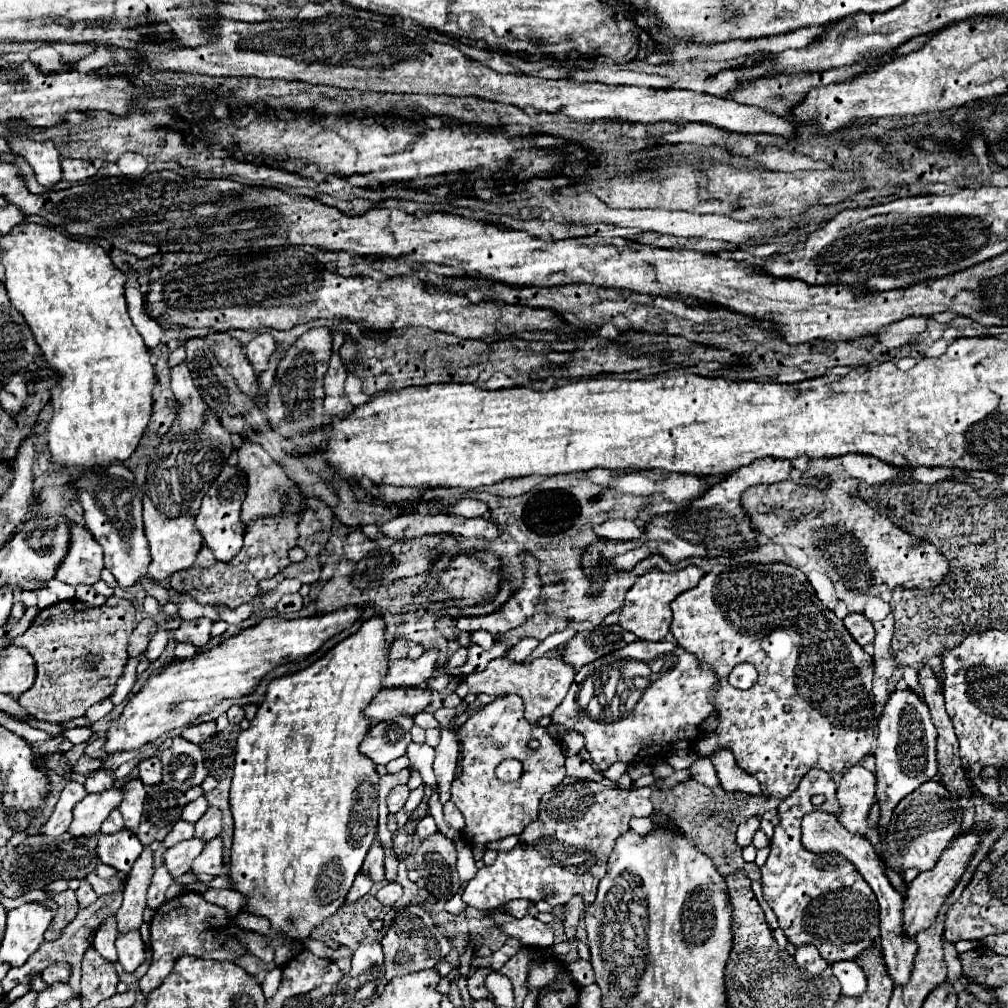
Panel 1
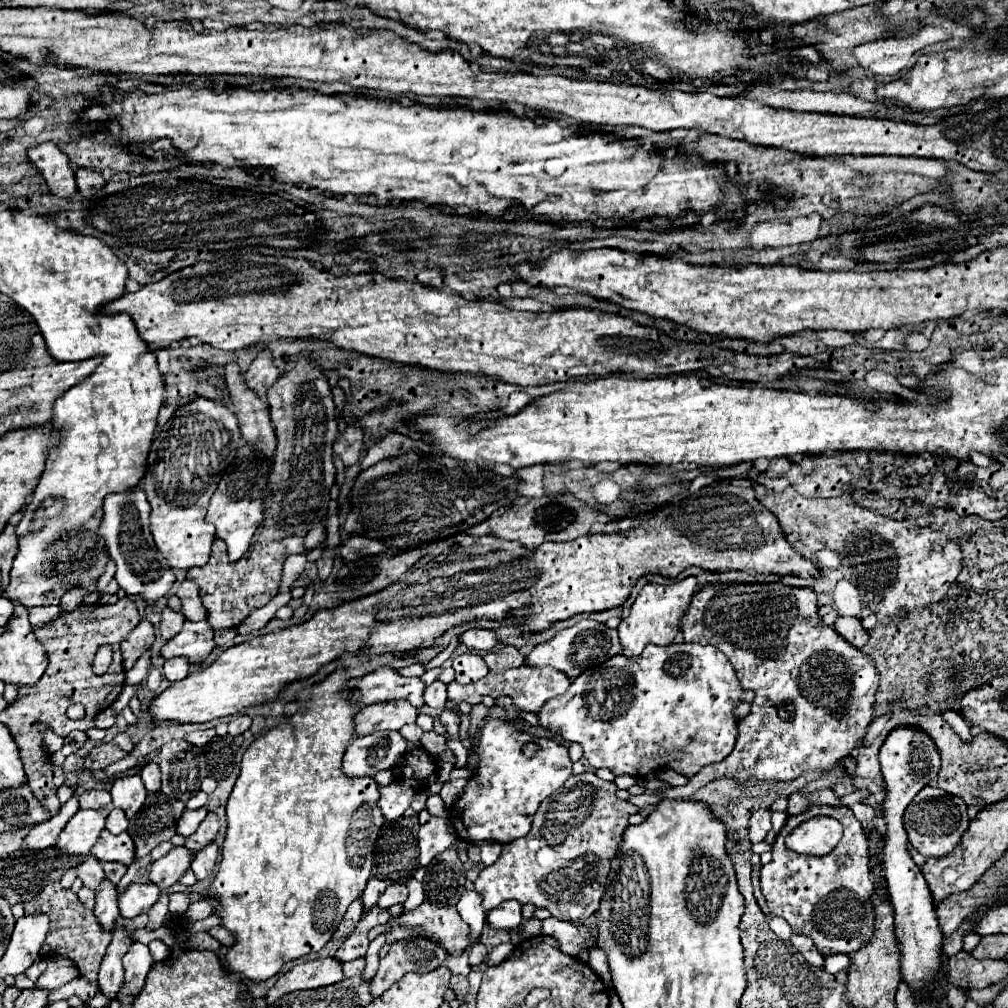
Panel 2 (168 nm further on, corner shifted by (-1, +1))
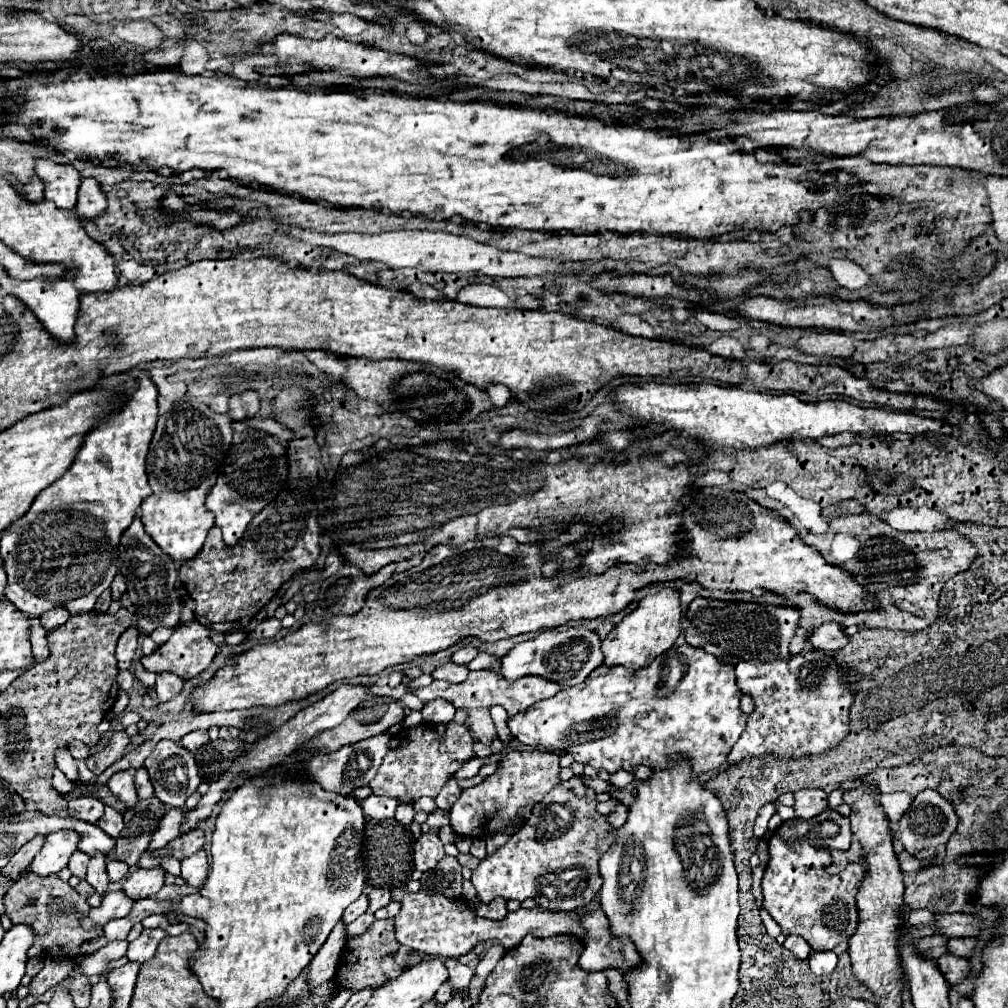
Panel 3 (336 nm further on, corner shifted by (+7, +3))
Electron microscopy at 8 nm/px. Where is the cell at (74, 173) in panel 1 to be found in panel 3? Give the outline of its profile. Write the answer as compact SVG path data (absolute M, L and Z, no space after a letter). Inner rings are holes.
M93 178L81 180L75 212L83 220L95 220L107 212L107 198L101 192L101 186Z

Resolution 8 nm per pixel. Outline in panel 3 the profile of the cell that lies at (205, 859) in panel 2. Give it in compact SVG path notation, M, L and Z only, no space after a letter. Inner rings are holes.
M199 850L195 856L181 860L181 878L189 884L199 888L209 874L209 862L205 850Z

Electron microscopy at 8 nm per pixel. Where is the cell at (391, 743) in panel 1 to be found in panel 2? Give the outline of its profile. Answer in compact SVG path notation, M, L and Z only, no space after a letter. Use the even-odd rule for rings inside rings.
M397 730L355 738L343 756L343 772L347 776L375 776L403 758L405 750L407 742Z

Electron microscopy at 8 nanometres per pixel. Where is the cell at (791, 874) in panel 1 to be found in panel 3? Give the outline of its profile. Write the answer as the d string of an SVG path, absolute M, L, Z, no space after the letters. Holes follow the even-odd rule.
M827 810L823 814L819 814L813 820L787 820L781 824L781 828L771 836L769 840L769 864L763 876L763 908L771 914L771 918L781 926L783 934L797 934L803 936L809 946L813 950L833 950L839 942L847 940L855 930L857 930L857 904L855 904L855 894L859 888L859 882L863 878L863 868L859 864L849 864L839 876L829 876L823 868L829 866L827 864L819 864L821 852L829 852L829 850L849 850L851 846L851 826L849 826L849 818L843 818L841 814L837 814L835 810ZM825 820L833 820L839 824L839 832L831 838L803 838L803 834L809 834L809 830L813 830L817 824L825 822Z

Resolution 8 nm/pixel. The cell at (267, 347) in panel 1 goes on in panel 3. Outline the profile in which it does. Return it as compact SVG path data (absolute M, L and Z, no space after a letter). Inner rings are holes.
M249 390L249 392L243 392L243 394L233 394L229 398L229 420L231 422L243 422L247 418L253 418L257 416L259 412L259 394Z

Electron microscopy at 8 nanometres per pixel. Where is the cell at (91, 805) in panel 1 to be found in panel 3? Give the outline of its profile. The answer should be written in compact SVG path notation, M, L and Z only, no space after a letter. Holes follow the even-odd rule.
M61 830L45 836L45 844L41 852L31 862L29 870L39 876L51 876L67 868L67 860L77 850L79 834L73 830Z

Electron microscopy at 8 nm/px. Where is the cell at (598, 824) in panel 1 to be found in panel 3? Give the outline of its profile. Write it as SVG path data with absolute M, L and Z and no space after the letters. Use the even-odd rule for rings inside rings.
M573 776L571 780L561 782L557 788L553 788L543 798L543 802L535 804L523 828L517 834L509 836L505 846L501 846L495 854L481 860L477 870L473 870L471 882L477 890L479 900L489 904L499 896L505 900L519 900L519 902L533 898L541 908L549 908L549 910L555 908L563 912L573 912L577 908L587 906L599 894L603 884L597 868L599 856L605 854L615 840L615 828L609 826L605 816L597 814L595 806L597 806L595 790L587 788L583 784L583 778Z

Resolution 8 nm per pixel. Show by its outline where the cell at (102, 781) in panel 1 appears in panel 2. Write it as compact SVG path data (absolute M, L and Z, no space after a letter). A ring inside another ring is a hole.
M87 790L79 796L81 808L103 808L111 802L111 794L107 790Z

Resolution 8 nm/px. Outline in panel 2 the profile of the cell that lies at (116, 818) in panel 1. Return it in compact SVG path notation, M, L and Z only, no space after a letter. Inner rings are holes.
M111 808L111 814L107 816L107 826L105 826L105 828L107 828L111 834L121 834L121 832L127 830L127 826L129 826L129 820L127 820L127 816L123 814L123 810Z

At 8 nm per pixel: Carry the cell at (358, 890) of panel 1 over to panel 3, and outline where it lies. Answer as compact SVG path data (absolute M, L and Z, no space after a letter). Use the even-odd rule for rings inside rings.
M339 922L335 930L329 934L327 942L321 946L317 956L309 964L309 972L307 972L309 992L313 992L315 988L319 988L321 984L329 982L335 976L337 960L343 948L345 948L345 924Z

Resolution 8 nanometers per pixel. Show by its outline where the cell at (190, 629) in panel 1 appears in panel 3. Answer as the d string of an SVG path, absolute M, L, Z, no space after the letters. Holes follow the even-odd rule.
M193 620L193 622L181 624L179 628L175 628L173 636L163 646L159 646L153 654L141 658L141 664L147 672L155 672L155 674L173 672L173 674L181 676L183 680L191 680L197 674L201 674L205 668L209 668L209 664L213 662L217 652L219 652L219 646L211 640L211 632L207 628L203 628L197 620Z

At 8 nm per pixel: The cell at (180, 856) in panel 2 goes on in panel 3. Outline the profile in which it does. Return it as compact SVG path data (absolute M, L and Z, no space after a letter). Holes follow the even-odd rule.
M135 868L127 880L123 882L121 890L131 898L131 900L141 900L141 898L151 898L155 896L161 886L163 886L163 876L165 870L163 868L153 868L153 870L145 870L145 868Z

